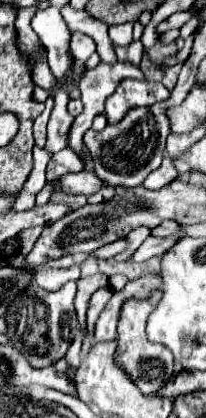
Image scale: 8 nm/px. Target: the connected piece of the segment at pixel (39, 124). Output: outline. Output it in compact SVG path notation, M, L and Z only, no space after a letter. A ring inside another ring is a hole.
M49 96L45 102L45 109L33 123L33 136L35 144L44 147L47 140L47 123L49 121L52 109L54 107L54 99Z

